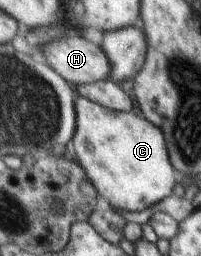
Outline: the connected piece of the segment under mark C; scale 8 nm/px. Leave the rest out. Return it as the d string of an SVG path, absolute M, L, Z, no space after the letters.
M78 96L77 129L71 139L74 147L75 161L93 185L98 198L106 200L115 211L140 211L148 205L154 205L167 198L174 187L174 169L170 165L165 137L161 129L150 123L144 116L136 115L132 110L114 111L101 104Z

